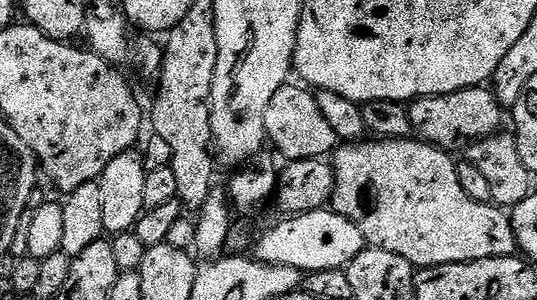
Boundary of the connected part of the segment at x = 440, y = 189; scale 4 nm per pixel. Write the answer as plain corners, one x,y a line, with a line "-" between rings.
368,138
363,142
344,142
337,147
330,163
336,173
336,185
333,188
332,199
330,201
331,211
337,212
340,216
345,216
350,222
362,230
365,245
382,250
390,250
390,254
402,254
417,269
433,268
443,264
461,264
462,262
474,262
482,258
498,258
499,256
515,256
518,249
514,230
512,229
512,217
505,209
489,202
474,202
466,190
462,190
462,182
458,182
458,170
456,169
457,161
449,153
444,152
441,148
435,148
433,144
425,144
419,138
409,138
406,140
385,140
383,138

